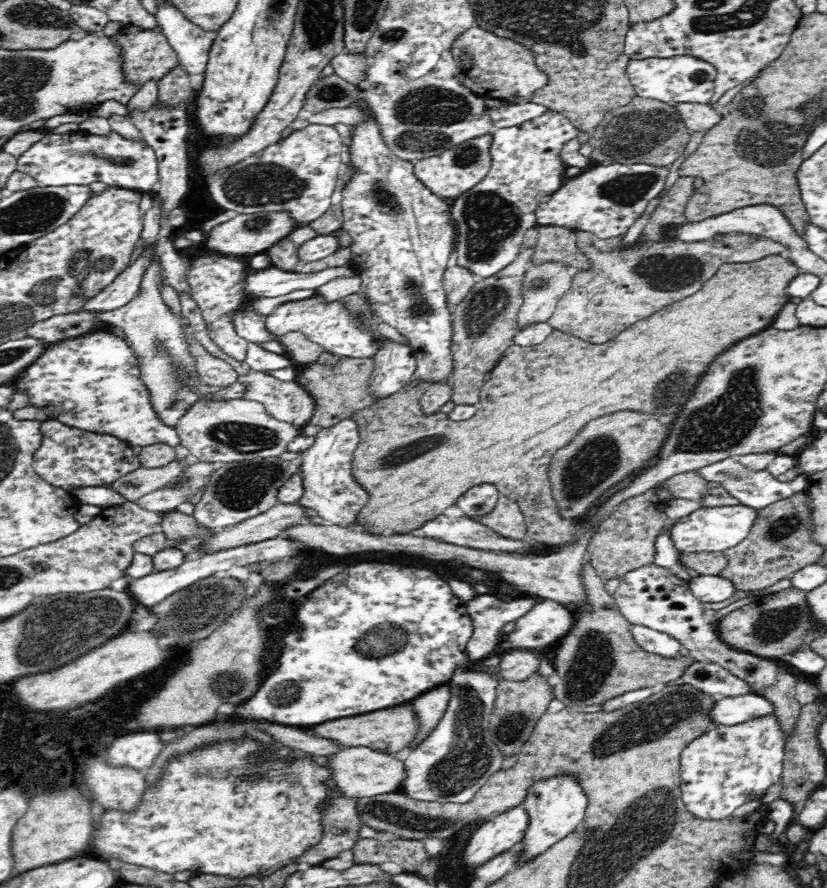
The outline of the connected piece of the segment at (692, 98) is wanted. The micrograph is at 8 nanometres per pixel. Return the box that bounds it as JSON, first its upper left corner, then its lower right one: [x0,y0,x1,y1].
[626,55,716,104]

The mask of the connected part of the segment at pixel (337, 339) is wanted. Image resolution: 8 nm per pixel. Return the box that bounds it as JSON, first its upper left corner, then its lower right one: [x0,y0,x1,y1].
[266,292,379,358]

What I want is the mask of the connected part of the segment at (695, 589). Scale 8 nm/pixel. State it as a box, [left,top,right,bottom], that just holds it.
[689,574,736,603]

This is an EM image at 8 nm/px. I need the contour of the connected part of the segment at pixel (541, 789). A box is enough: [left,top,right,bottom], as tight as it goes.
[517,773,589,866]

